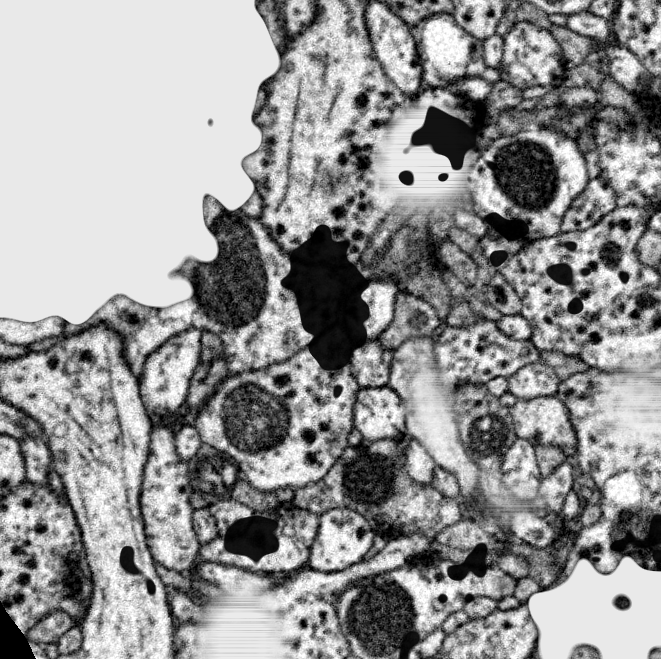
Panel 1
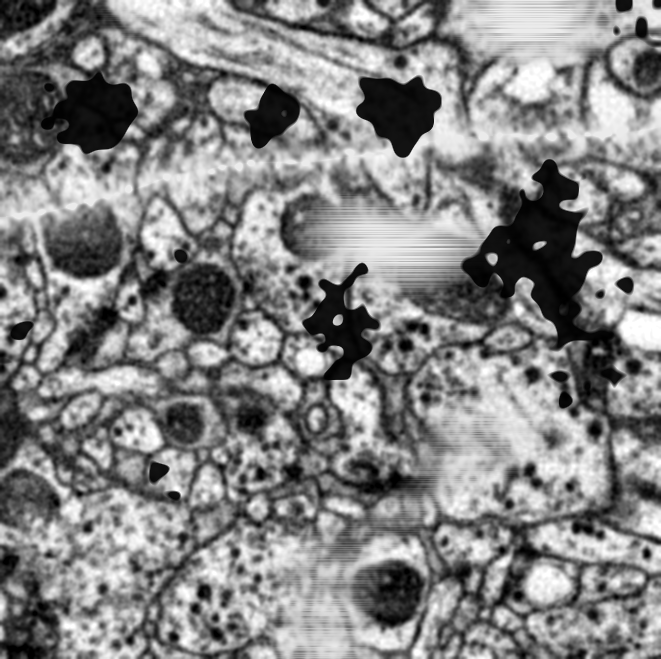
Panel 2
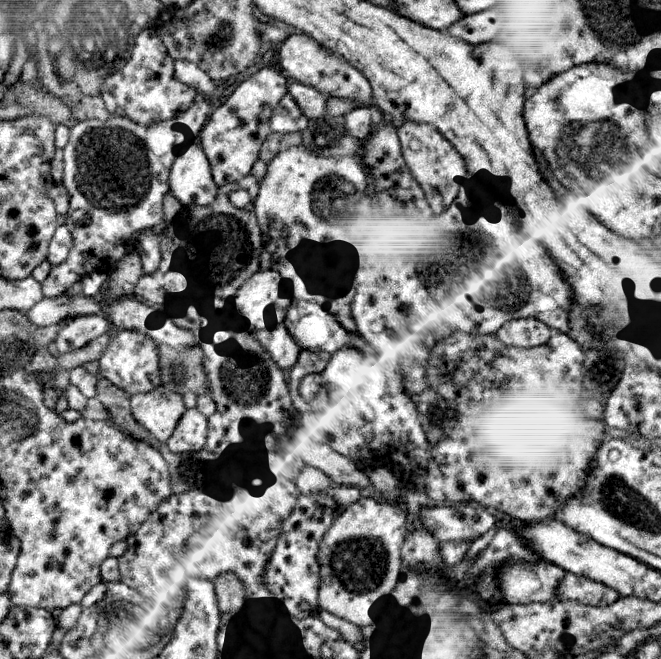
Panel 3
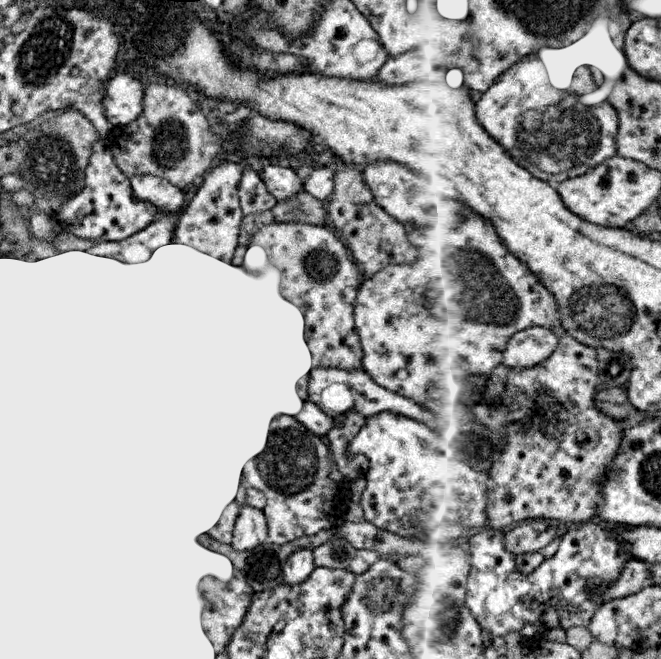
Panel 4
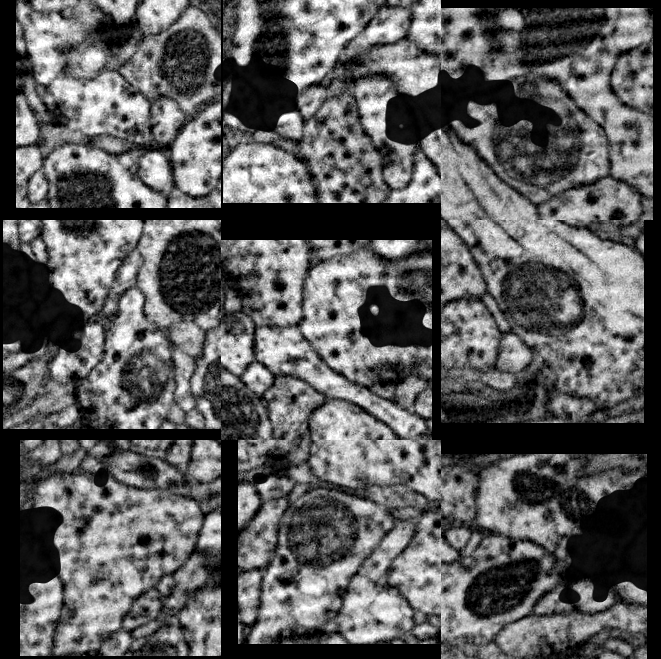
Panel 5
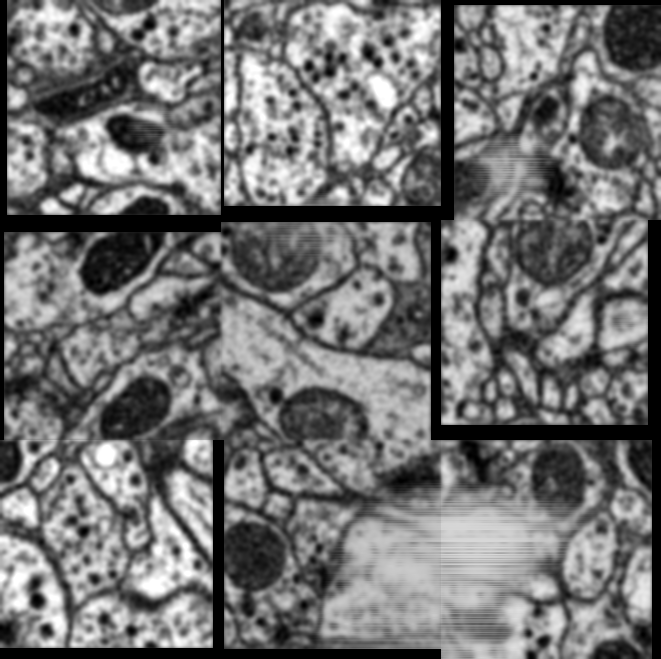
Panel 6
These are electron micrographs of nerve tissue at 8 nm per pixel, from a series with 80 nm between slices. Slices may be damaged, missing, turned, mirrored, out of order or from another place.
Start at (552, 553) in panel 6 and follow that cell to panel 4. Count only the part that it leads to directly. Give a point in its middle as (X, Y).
(168, 199)

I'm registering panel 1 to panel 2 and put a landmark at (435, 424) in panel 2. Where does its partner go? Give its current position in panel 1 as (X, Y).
(361, 217)

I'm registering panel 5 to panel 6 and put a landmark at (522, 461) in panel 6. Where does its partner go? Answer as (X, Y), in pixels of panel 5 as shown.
(151, 40)

